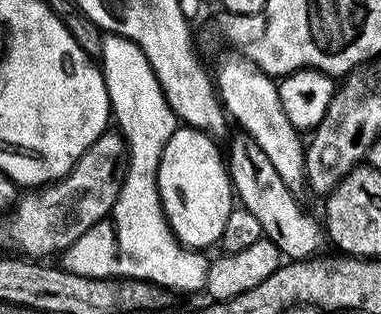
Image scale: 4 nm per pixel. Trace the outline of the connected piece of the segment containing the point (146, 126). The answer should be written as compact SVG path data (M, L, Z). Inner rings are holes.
M108 37L105 77L111 97L114 121L127 139L129 157L124 173L121 195L112 217L97 224L66 253L74 273L86 278L136 278L152 282L164 290L183 294L206 291L212 259L206 253L188 250L175 237L167 222L160 198L160 162L169 140L180 129L181 119L173 112L159 78L153 72L145 52L124 38ZM115 242L119 242L119 270L115 270Z

